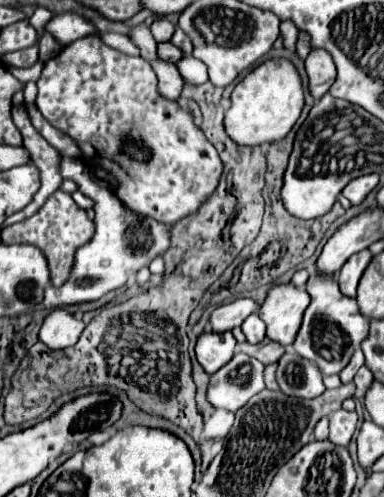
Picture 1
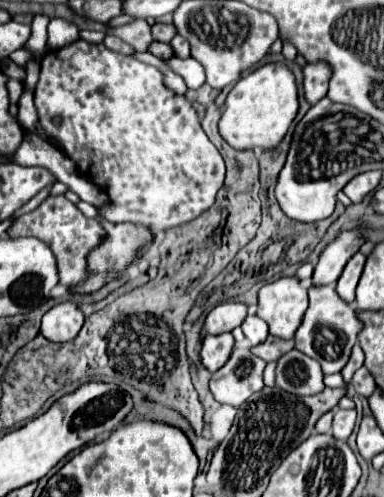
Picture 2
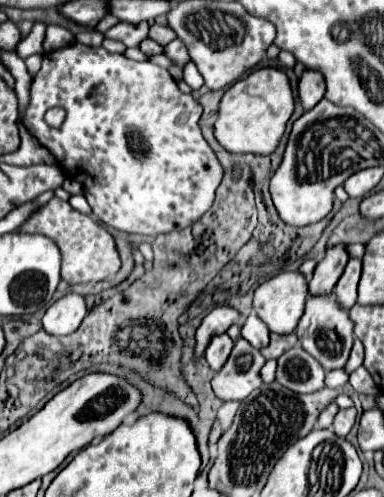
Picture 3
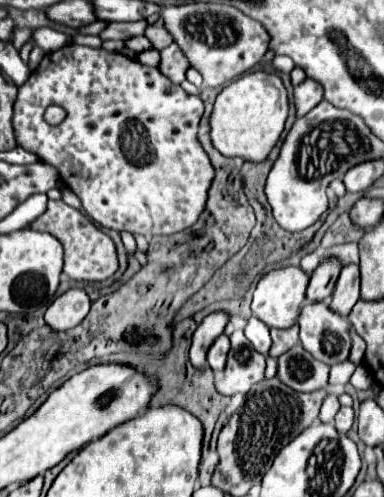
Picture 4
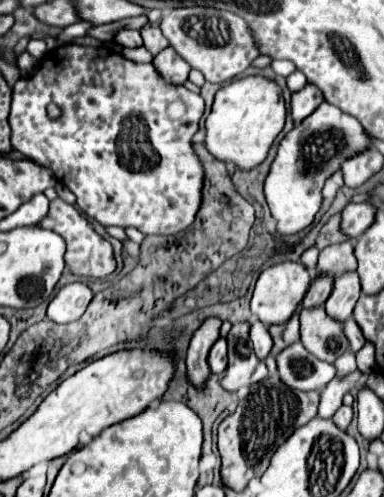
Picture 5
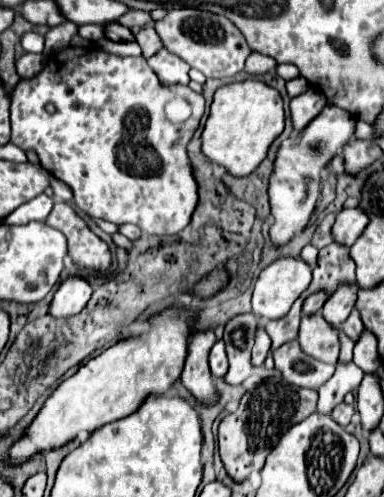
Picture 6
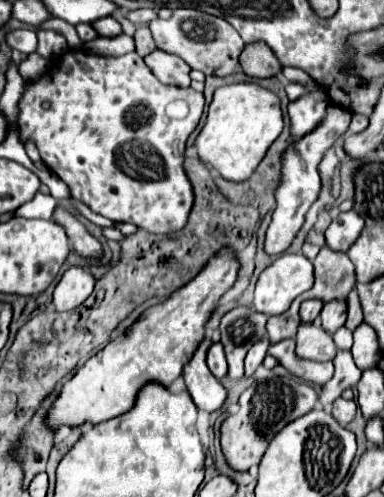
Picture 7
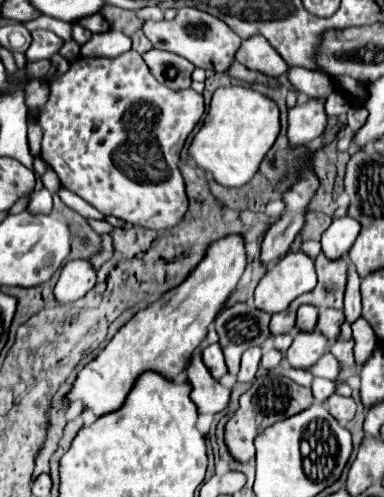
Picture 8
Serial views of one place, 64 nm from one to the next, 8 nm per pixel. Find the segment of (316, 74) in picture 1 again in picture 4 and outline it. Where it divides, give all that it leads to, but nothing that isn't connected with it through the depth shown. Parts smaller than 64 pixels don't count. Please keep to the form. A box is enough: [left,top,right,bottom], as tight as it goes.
[294,78,322,116]

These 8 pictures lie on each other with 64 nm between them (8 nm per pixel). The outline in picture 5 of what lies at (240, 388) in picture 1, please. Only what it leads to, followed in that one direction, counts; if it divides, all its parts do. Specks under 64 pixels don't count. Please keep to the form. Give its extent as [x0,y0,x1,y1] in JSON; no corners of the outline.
[220,322,266,392]

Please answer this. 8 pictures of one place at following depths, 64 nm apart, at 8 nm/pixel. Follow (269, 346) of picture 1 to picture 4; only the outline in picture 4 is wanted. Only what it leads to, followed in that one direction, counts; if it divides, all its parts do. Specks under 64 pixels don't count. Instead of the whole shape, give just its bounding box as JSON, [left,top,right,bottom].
[268,324,299,358]

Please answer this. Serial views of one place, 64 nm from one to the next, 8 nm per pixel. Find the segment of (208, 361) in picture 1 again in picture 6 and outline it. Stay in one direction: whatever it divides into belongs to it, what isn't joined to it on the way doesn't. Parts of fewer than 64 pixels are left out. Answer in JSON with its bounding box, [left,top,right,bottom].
[210,340,228,376]

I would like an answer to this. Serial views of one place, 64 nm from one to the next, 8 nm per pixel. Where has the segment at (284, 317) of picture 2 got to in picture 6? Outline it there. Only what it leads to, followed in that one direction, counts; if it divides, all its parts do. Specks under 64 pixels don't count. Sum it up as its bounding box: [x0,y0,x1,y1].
[252,258,312,320]

